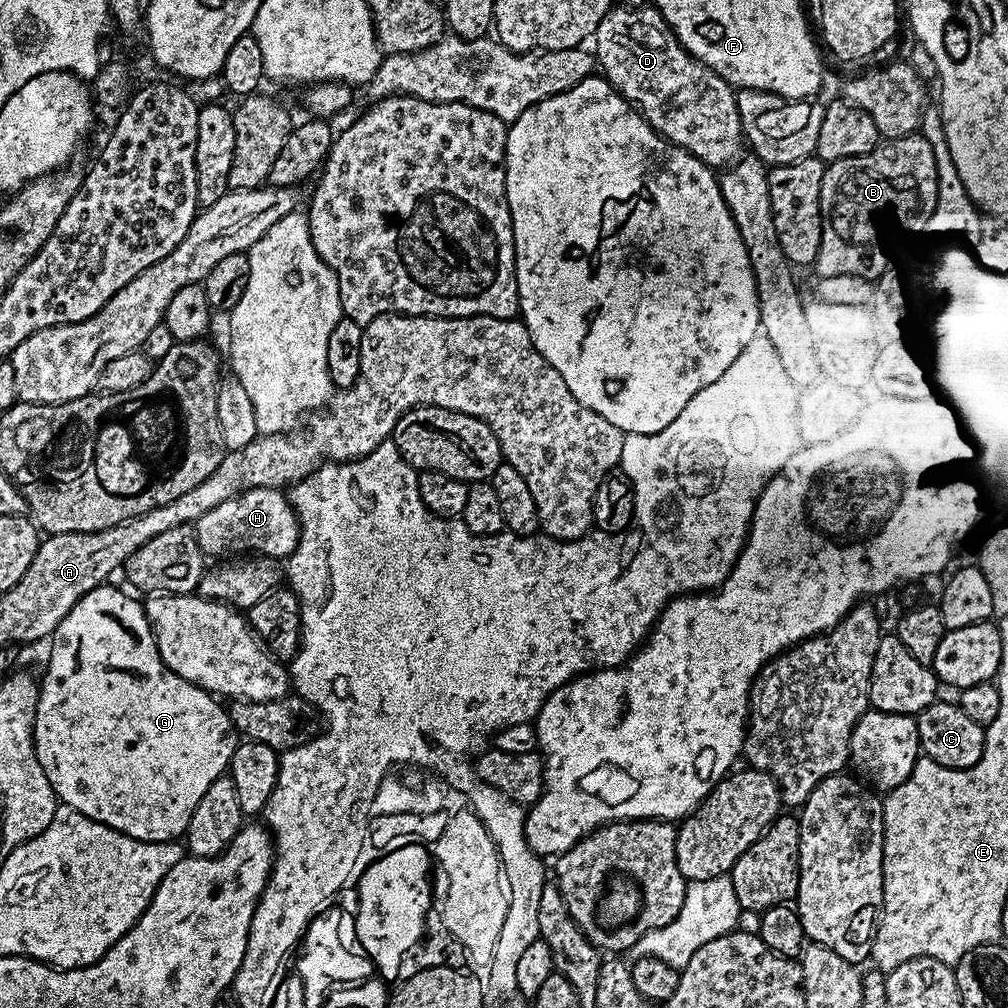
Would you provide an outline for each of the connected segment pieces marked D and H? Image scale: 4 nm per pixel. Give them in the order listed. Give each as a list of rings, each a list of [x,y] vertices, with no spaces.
[[[657,8],[608,9],[596,28],[594,56],[607,80],[655,132],[713,170],[723,170],[741,155],[742,133],[736,92],[714,70],[688,53]]]
[[[247,488],[224,502],[218,502],[216,508],[206,510],[206,514],[196,520],[194,531],[198,546],[208,558],[224,558],[229,554],[287,558],[296,549],[300,524],[296,521],[296,512],[289,504],[287,495],[281,489]]]

